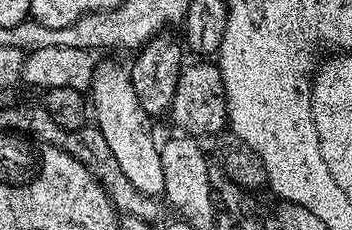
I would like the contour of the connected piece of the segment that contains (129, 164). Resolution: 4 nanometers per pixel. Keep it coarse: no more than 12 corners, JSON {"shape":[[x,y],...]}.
{"shape":[[125,65],[95,67],[88,102],[128,184],[164,188],[160,142]]}

